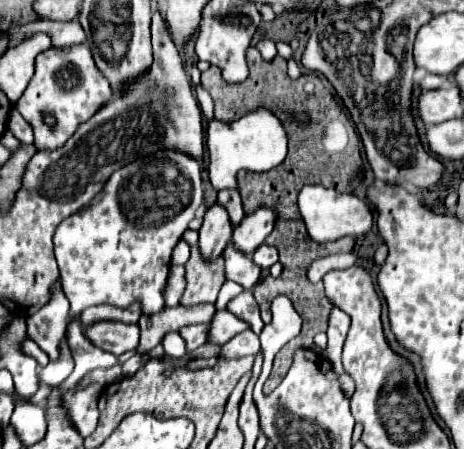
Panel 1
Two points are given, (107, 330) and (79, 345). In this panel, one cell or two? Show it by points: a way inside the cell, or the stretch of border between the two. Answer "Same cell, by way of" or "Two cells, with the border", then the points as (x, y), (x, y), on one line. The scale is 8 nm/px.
Two cells, with the border (84, 327), (84, 335), (86, 336), (86, 339), (90, 341), (90, 343), (93, 343), (97, 348), (103, 349), (108, 353), (118, 356)

